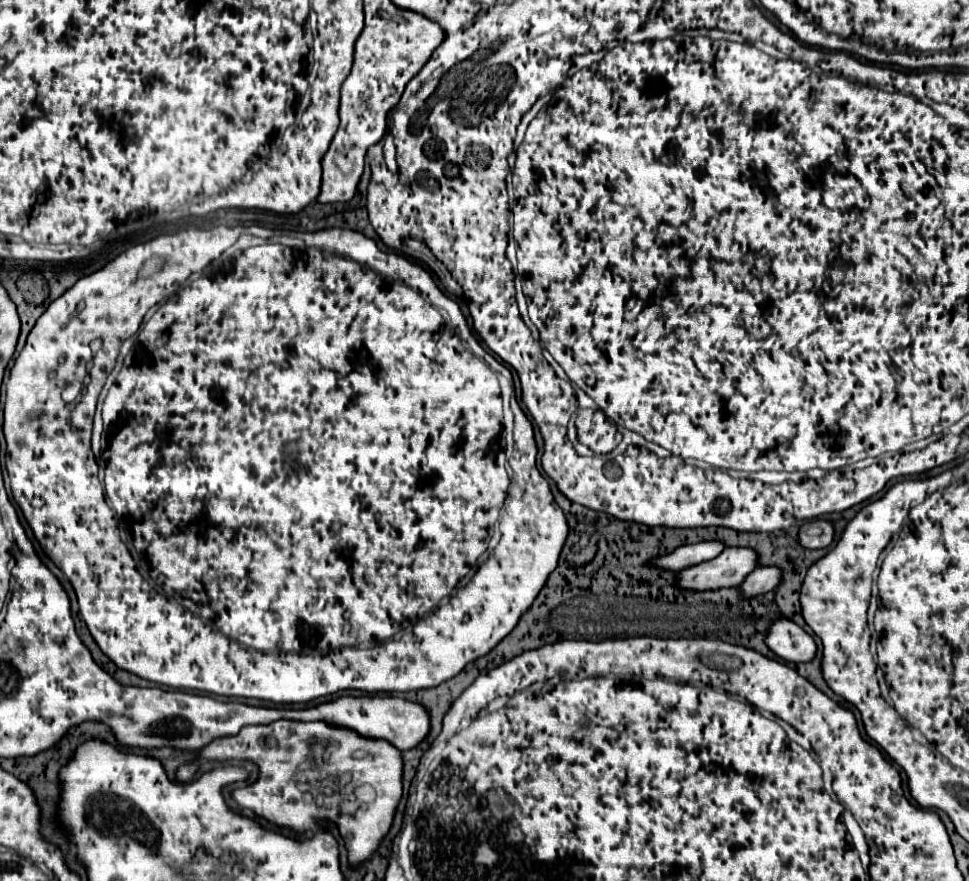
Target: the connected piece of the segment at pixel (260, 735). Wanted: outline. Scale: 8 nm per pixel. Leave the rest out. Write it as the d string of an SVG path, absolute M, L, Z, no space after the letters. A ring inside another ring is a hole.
M279 720L267 726L245 726L237 736L231 738L217 738L209 746L203 748L201 760L251 760L259 766L259 780L249 786L233 792L235 802L251 810L253 814L291 828L295 832L305 832L309 830L317 820L331 820L339 826L339 832L345 840L345 848L349 852L349 862L359 864L363 860L369 860L375 850L379 848L379 842L385 838L385 834L391 828L393 814L397 808L397 802L401 798L401 772L403 772L403 760L401 752L395 750L389 742L383 740L369 740L369 738L359 738L351 730L339 730L333 726L323 726L321 722L287 722ZM361 784L371 784L377 792L373 802L363 802L353 814L345 814L341 810L341 802L345 800L355 800L355 788Z

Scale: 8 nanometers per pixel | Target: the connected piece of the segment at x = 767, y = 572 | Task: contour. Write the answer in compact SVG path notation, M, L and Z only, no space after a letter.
M771 566L755 568L739 584L739 592L743 594L743 598L749 600L749 598L755 598L755 596L761 596L761 594L775 590L775 584L779 584L779 570L771 570Z

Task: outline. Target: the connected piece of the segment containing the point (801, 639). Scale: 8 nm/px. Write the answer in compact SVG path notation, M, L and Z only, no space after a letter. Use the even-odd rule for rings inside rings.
M775 618L767 628L765 642L771 652L787 662L809 662L815 652L815 640L789 618Z

